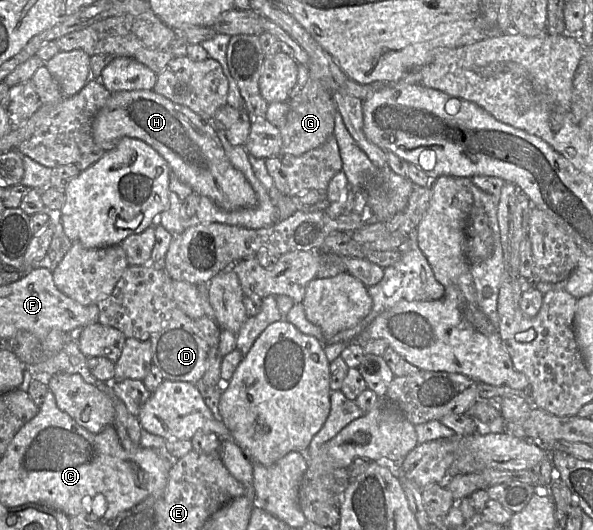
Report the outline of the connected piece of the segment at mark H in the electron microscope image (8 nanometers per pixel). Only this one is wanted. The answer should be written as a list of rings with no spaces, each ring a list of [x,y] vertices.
[[[132,90],[112,92],[96,114],[92,124],[94,143],[105,152],[116,147],[123,137],[142,140],[154,148],[168,163],[170,170],[182,182],[189,185],[193,192],[210,198],[217,206],[231,211],[254,207],[258,197],[241,171],[236,169],[227,158],[217,137],[211,119],[204,119],[190,108],[176,104],[153,90]]]

